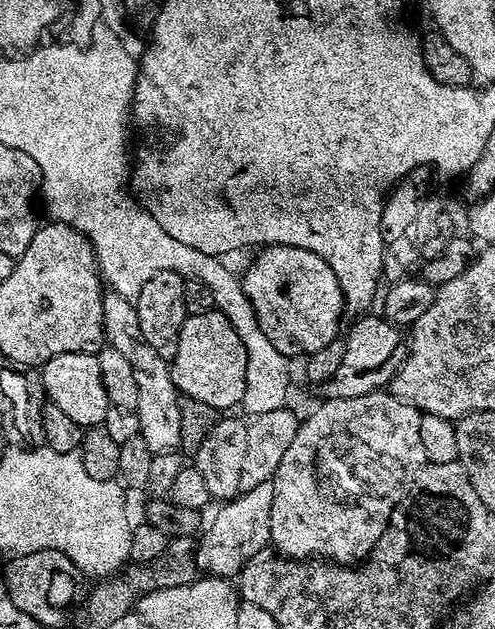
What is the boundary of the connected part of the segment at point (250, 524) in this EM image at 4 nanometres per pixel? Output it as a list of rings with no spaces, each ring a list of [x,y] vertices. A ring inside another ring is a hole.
[[[240,496],[231,503],[232,510],[220,510],[212,523],[207,523],[208,538],[201,537],[196,548],[196,565],[205,575],[235,579],[240,569],[254,556],[265,553],[270,542],[267,509]],[[204,538],[204,539],[203,539]],[[265,545],[265,546],[264,546]]]

